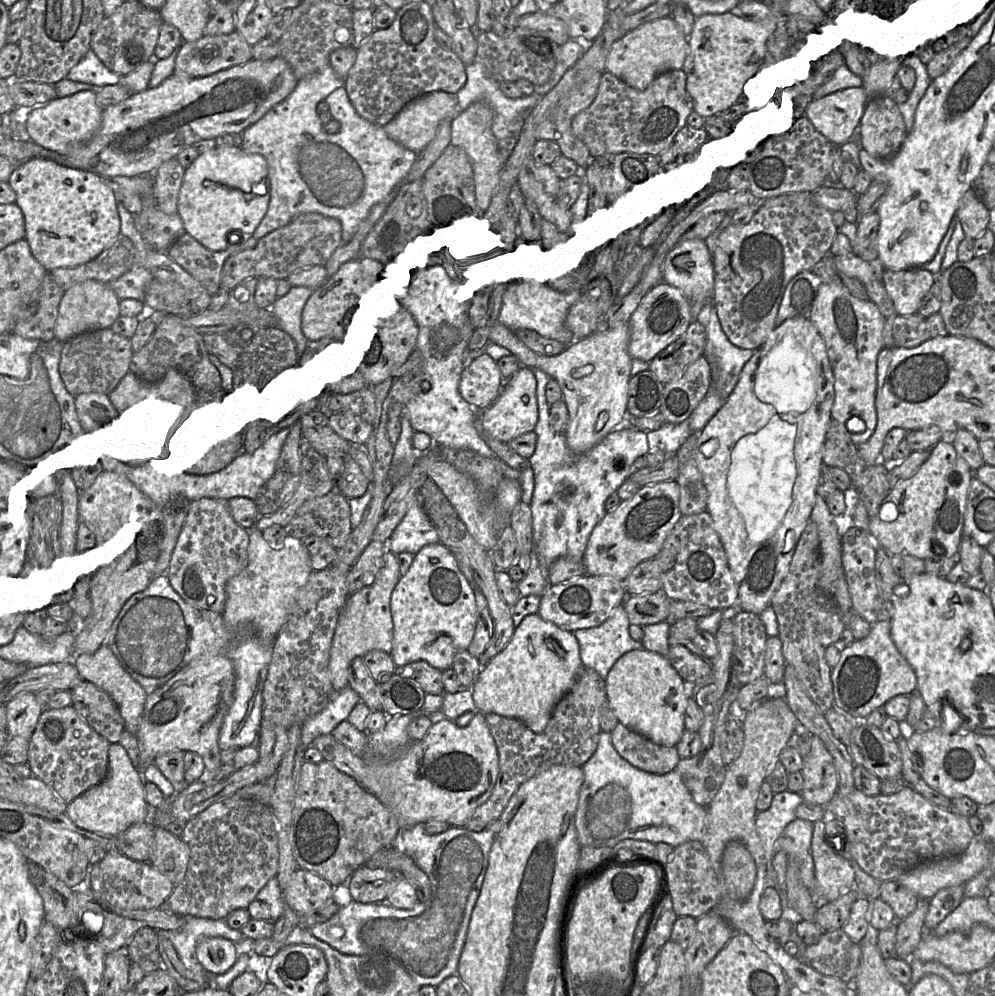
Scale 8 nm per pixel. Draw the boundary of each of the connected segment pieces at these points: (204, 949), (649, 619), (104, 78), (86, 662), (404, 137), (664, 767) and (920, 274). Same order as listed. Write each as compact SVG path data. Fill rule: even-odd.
M223 937L202 939L196 947L196 956L203 968L213 974L227 972L237 961L238 946Z
M663 590L626 596L623 603L630 624L645 626L664 622L669 615L671 600Z
M90 48L86 55L68 73L66 79L104 87L118 84L123 76L108 69Z
M103 643L96 651L76 654L72 657L72 660L82 679L92 682L110 695L116 703L124 721L124 729L136 735L140 727L141 714L143 712L147 692L121 666L112 650Z
M434 91L408 102L388 124L383 126L383 129L395 142L420 153L435 137L439 123L444 119L454 119L459 113L454 95L444 91Z
M621 723L612 730L611 740L623 759L649 773L666 774L673 771L681 759L675 746L654 744Z
M924 267L893 271L885 269L882 283L893 301L898 315L909 316L918 312L924 296L937 276Z

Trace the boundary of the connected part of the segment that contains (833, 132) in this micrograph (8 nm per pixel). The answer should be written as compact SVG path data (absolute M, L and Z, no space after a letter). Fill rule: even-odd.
M862 86L848 87L823 97L810 99L806 106L806 111L811 117L815 127L836 147L840 147L855 137L855 129L860 123L869 98Z

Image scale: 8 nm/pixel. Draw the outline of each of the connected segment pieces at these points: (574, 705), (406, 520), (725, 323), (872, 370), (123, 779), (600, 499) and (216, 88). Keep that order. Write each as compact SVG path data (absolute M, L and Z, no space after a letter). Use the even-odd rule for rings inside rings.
M583 666L575 684L557 703L545 730L541 733L534 733L521 720L492 713L485 714L485 720L497 747L499 773L490 797L475 810L465 824L465 828L470 831L480 832L486 829L490 822L500 819L510 798L517 791L519 786L551 766L573 765L582 767L597 748L601 732L599 724L600 711L605 704L607 704L607 701L604 679L602 679L595 670Z
M420 495L408 502L408 507L391 535L385 541L386 550L393 553L411 552L413 555L423 545L438 542L437 531L420 505Z
M790 192L771 197L765 200L761 207L754 213L752 218L745 224L729 224L718 236L716 248L712 255L714 269L714 294L713 304L717 310L721 327L729 341L742 349L757 349L767 339L775 328L775 320L784 295L785 288L791 279L802 271L812 270L812 268L830 252L838 228L833 222L832 212L824 207L817 206L813 200L811 192Z
M824 282L819 286L812 306L810 320L823 337L834 374L835 399L831 409L831 416L845 427L846 432L856 446L870 439L877 423L875 408L877 357L879 352L885 347L883 328L886 319L877 305L870 299L858 299L846 288Z
M110 743L106 777L70 802L65 814L82 830L116 837L134 824L149 821L151 808L145 799L144 783L141 771L132 765L125 749L119 743Z
M530 367L533 371L535 383L535 396L538 409L538 418L534 427L537 436L533 454L528 459L534 474L534 490L530 502L532 513L532 557L547 573L550 565L560 557L582 560L589 537L594 527L607 513L605 501L615 493L622 483L632 473L632 464L639 456L646 455L649 451L645 431L635 429L631 421L626 421L618 428L609 432L599 443L589 451L576 454L567 445L563 433L554 432L549 424L549 404L545 396L545 385L549 375L538 367Z
M281 56L270 60L252 59L214 74L191 78L173 74L155 88L131 94L124 101L103 108L99 129L78 151L69 151L61 165L87 170L99 176L153 174L165 161L175 158L185 147L222 134L241 133L262 118L272 107L287 98L298 83L292 68Z

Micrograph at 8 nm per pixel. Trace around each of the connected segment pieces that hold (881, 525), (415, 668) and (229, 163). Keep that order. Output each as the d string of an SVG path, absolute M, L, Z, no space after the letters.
M950 437L930 449L929 458L916 473L892 486L883 503L893 502L898 510L894 521L884 522L879 515L869 520L868 533L874 542L891 555L908 554L926 559L934 554L957 557L963 537L967 495L974 472L957 453Z
M422 659L407 660L396 670L411 679L424 693L443 695L442 671L429 665Z
M216 146L201 153L186 168L178 196L178 214L186 233L211 251L230 246L230 233L240 232L244 242L253 235L270 201L270 180L265 157L249 154L241 146Z

